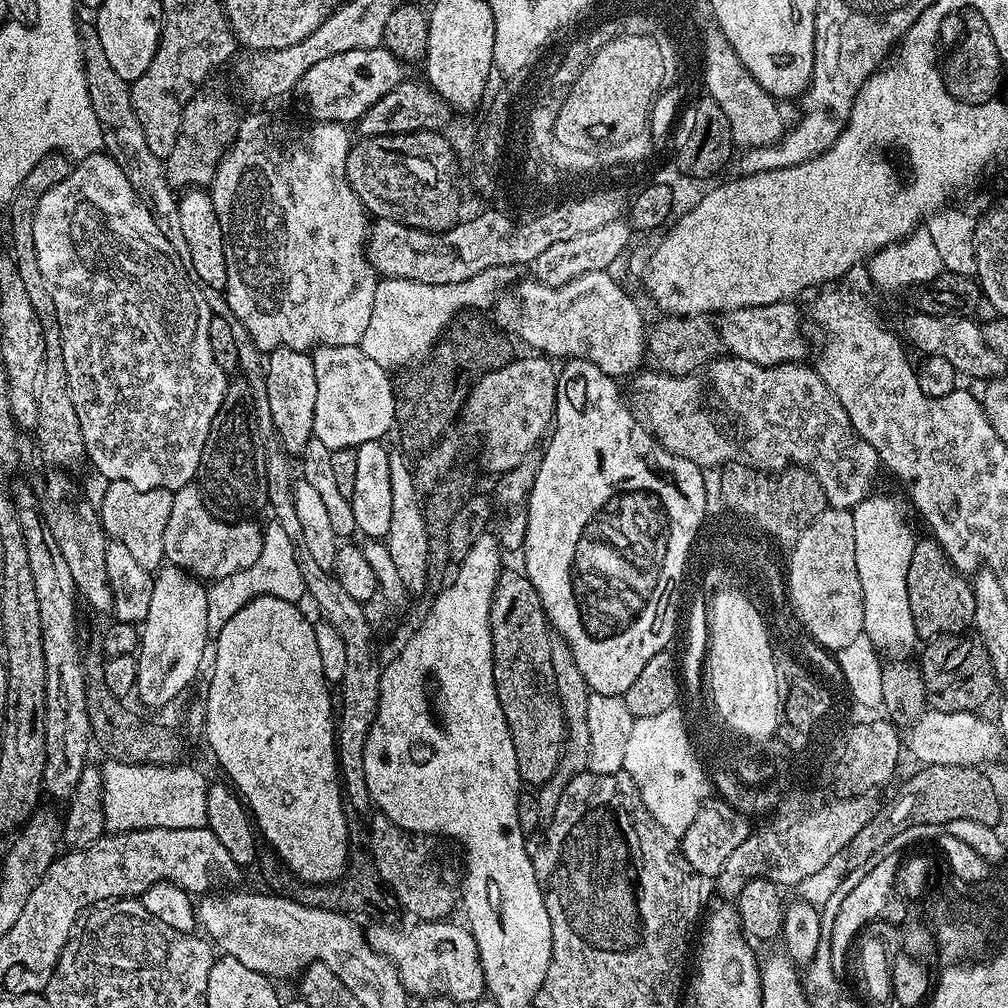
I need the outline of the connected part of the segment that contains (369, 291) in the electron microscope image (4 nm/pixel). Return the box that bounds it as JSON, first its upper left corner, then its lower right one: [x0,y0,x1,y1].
[210,112,378,354]

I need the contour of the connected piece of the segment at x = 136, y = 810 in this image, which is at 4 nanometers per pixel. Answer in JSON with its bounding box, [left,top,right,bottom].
[103,761,208,833]

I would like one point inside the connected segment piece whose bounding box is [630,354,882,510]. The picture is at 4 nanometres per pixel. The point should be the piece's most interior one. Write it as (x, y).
(724, 413)

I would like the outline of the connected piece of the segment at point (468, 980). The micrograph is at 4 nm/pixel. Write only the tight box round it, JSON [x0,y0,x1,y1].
[366,920,485,1006]

